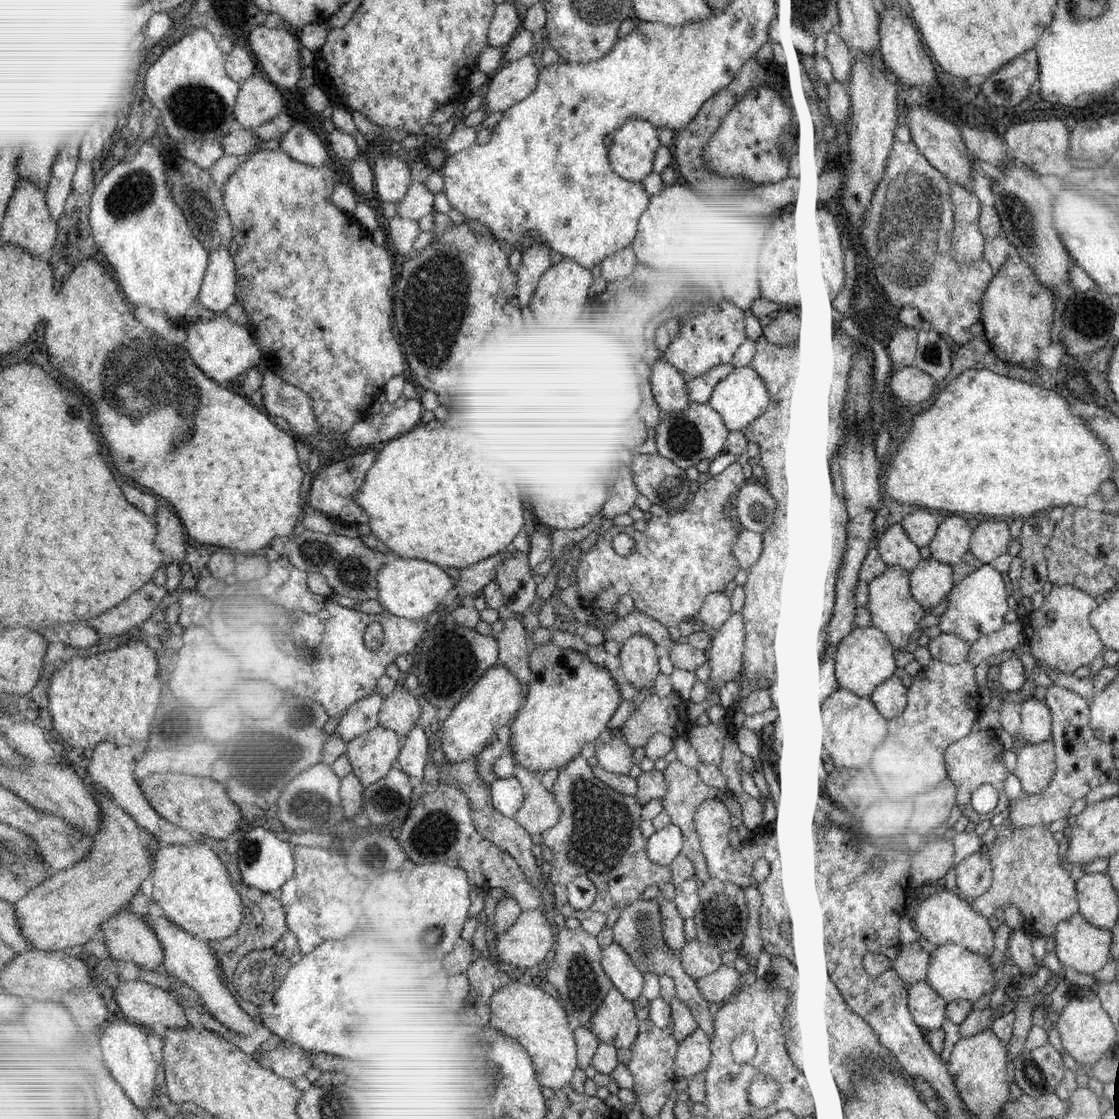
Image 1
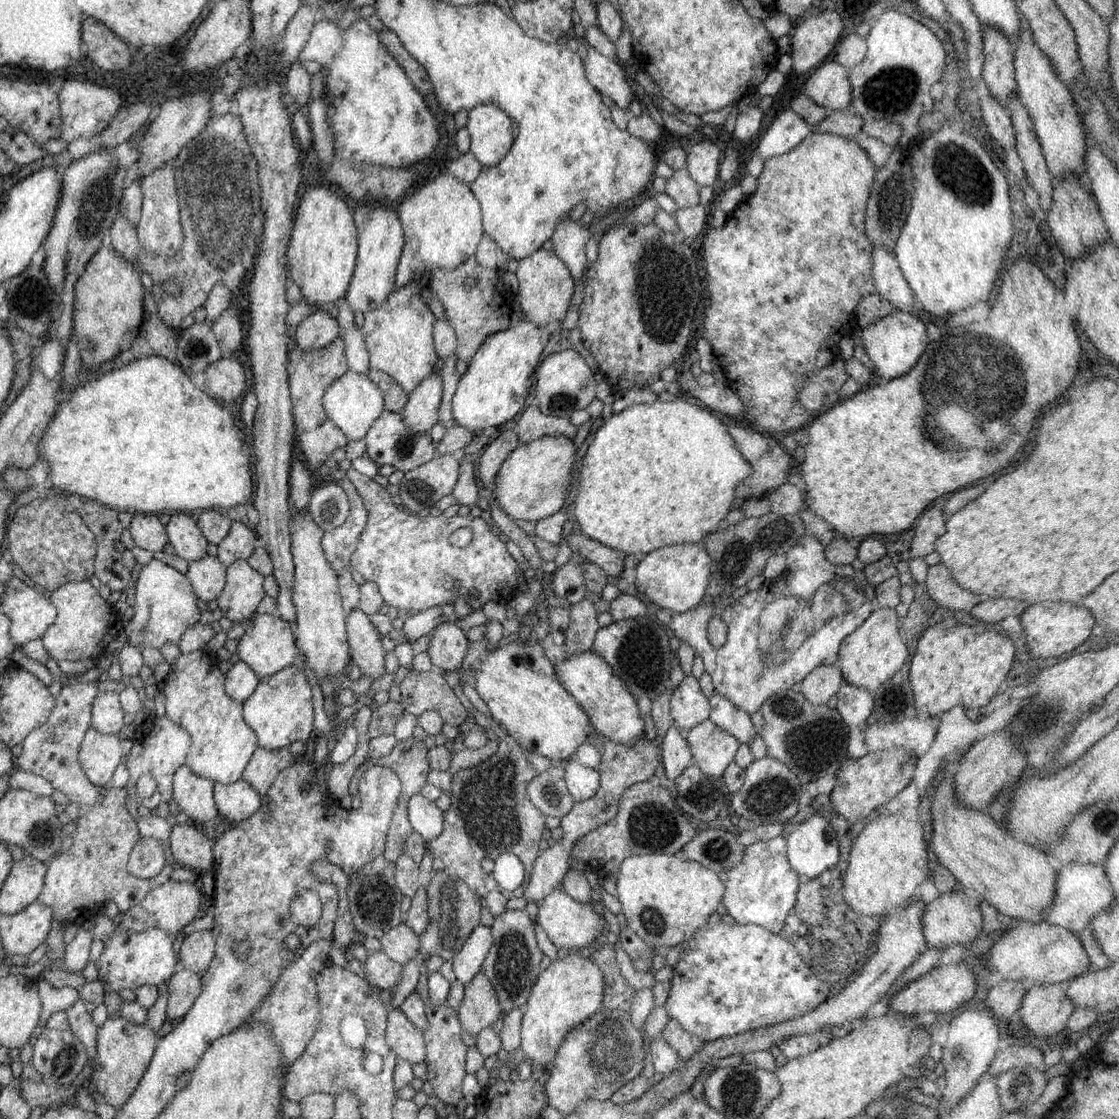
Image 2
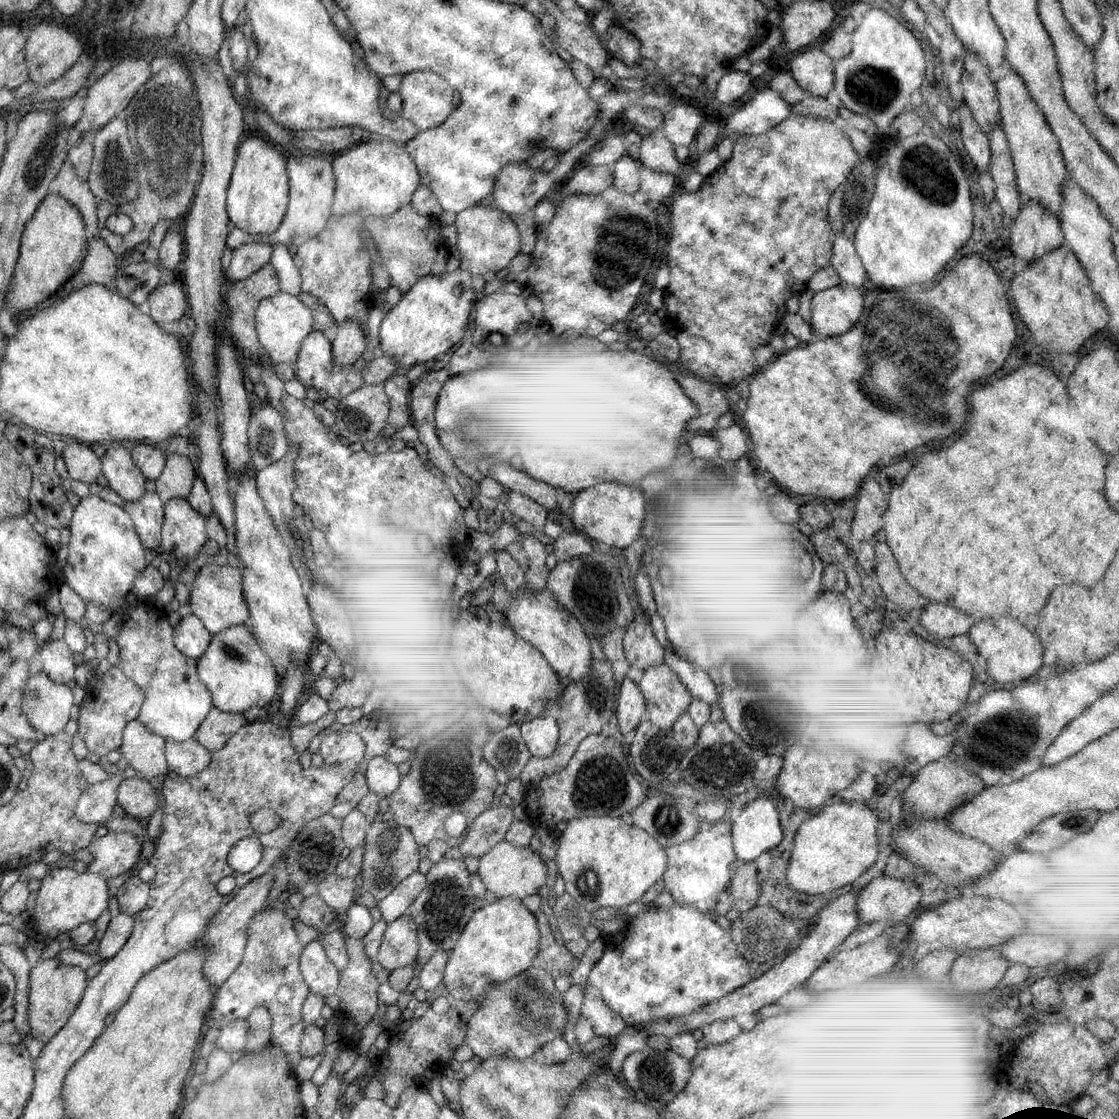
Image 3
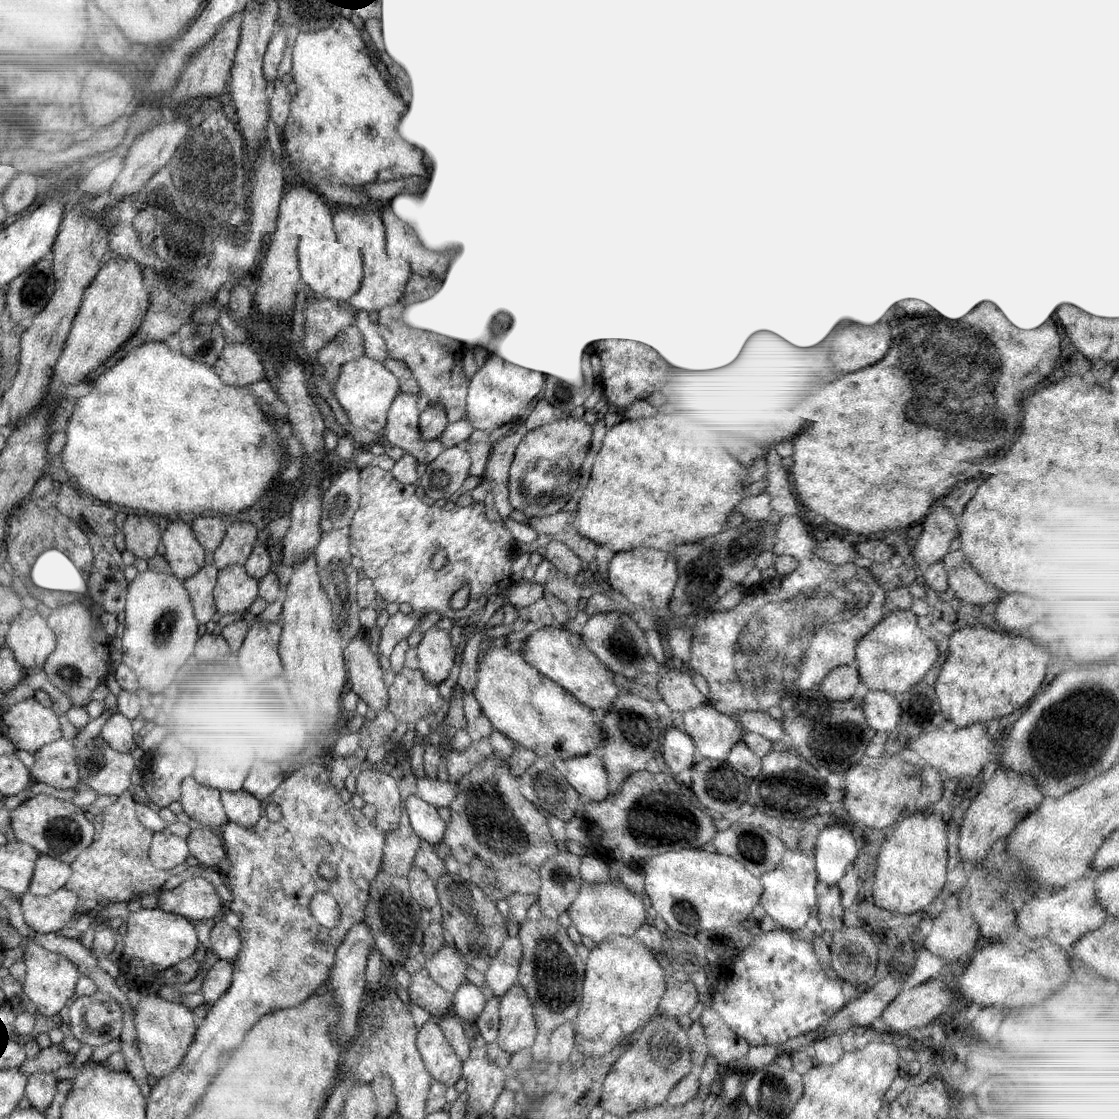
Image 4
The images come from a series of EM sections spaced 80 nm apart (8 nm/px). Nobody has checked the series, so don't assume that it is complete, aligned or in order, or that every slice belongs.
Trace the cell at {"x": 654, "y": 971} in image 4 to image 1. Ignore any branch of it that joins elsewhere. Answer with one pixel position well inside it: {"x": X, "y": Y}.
{"x": 523, "y": 1011}

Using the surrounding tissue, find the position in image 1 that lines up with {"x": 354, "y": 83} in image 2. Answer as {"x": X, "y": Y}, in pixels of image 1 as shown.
{"x": 779, "y": 113}

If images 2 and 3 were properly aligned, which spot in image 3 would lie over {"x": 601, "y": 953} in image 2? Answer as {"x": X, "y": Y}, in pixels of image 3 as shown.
{"x": 535, "y": 908}

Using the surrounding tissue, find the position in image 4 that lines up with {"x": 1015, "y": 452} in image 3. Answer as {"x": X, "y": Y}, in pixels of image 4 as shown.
{"x": 1066, "y": 445}

